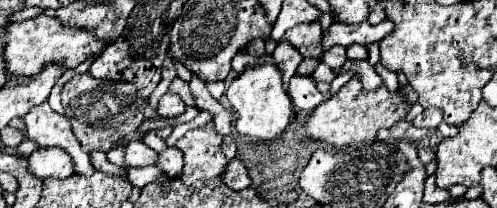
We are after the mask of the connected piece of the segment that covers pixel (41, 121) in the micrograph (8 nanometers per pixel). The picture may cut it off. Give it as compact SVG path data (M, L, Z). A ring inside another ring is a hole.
M44 101L42 105L34 107L26 117L26 129L28 129L28 139L38 143L40 147L60 147L64 149L72 163L74 163L74 173L82 177L92 177L96 173L94 165L90 163L90 155L82 151L78 139L74 137L70 123L64 115L56 113L50 109L50 105Z

